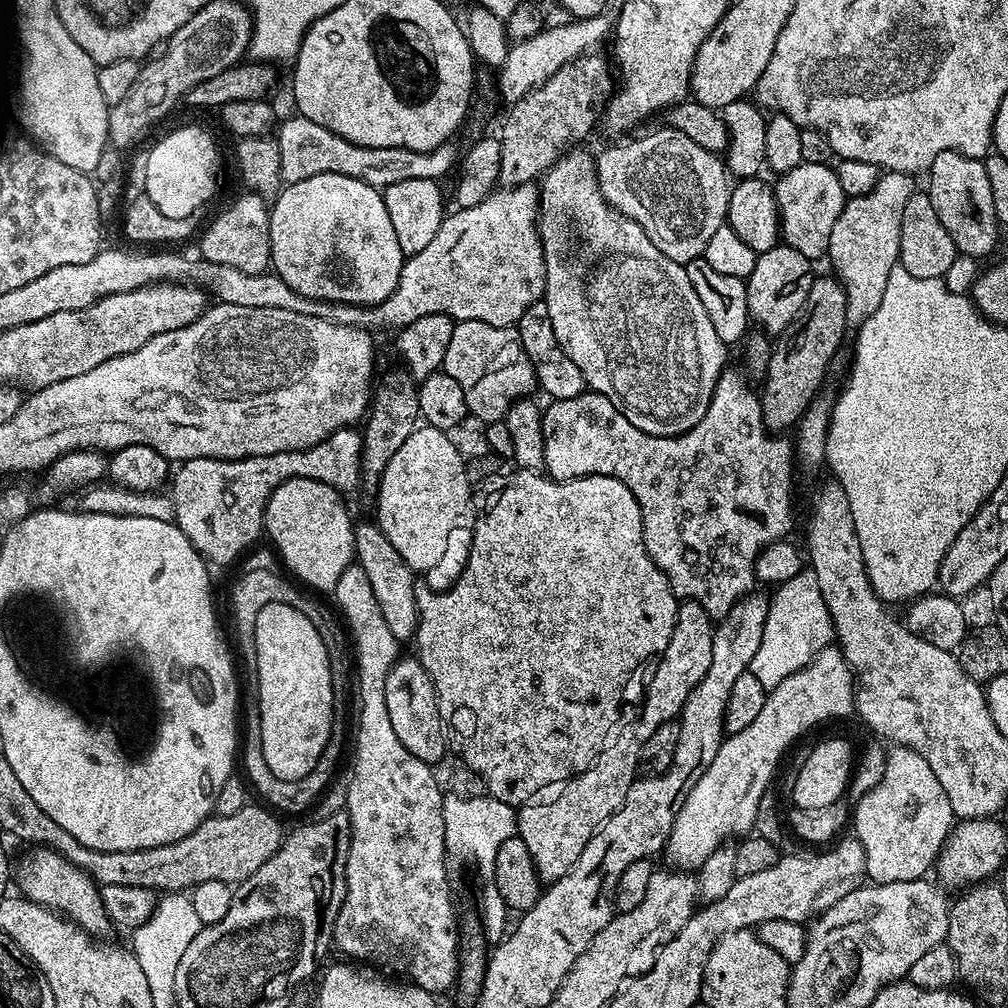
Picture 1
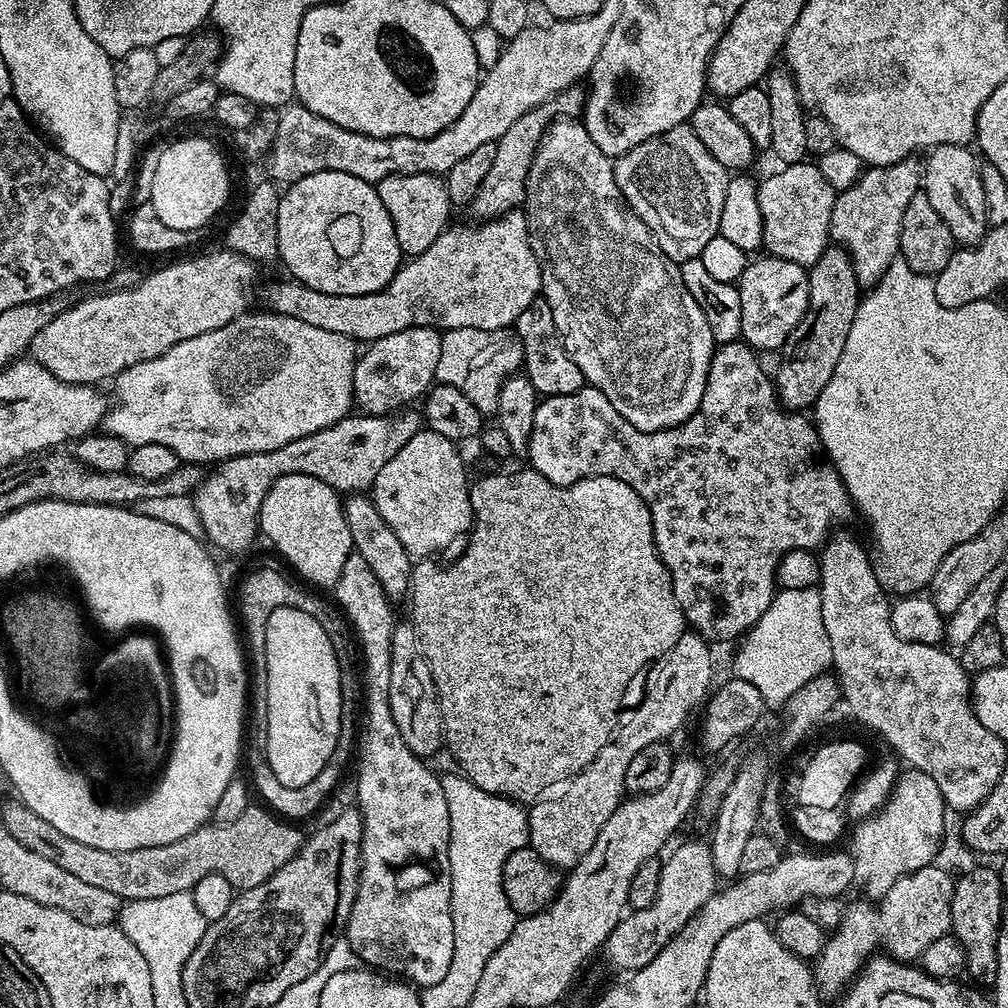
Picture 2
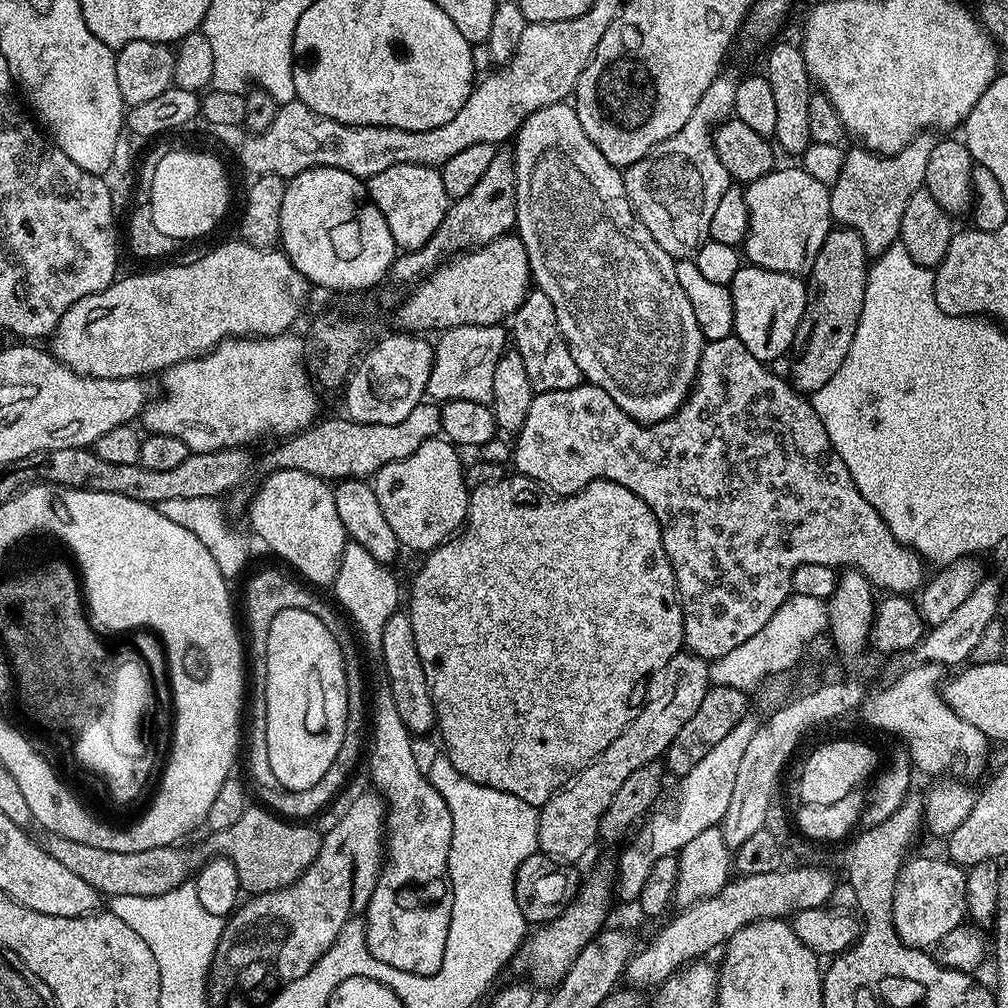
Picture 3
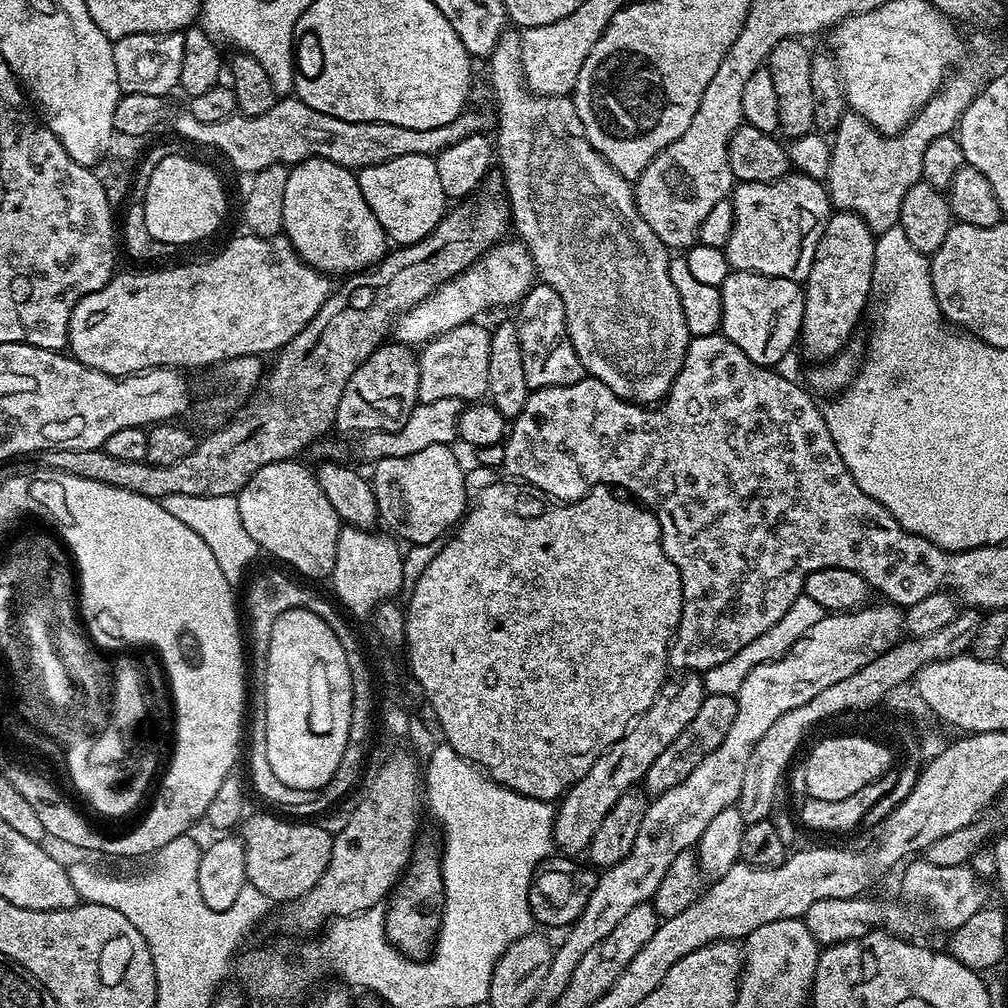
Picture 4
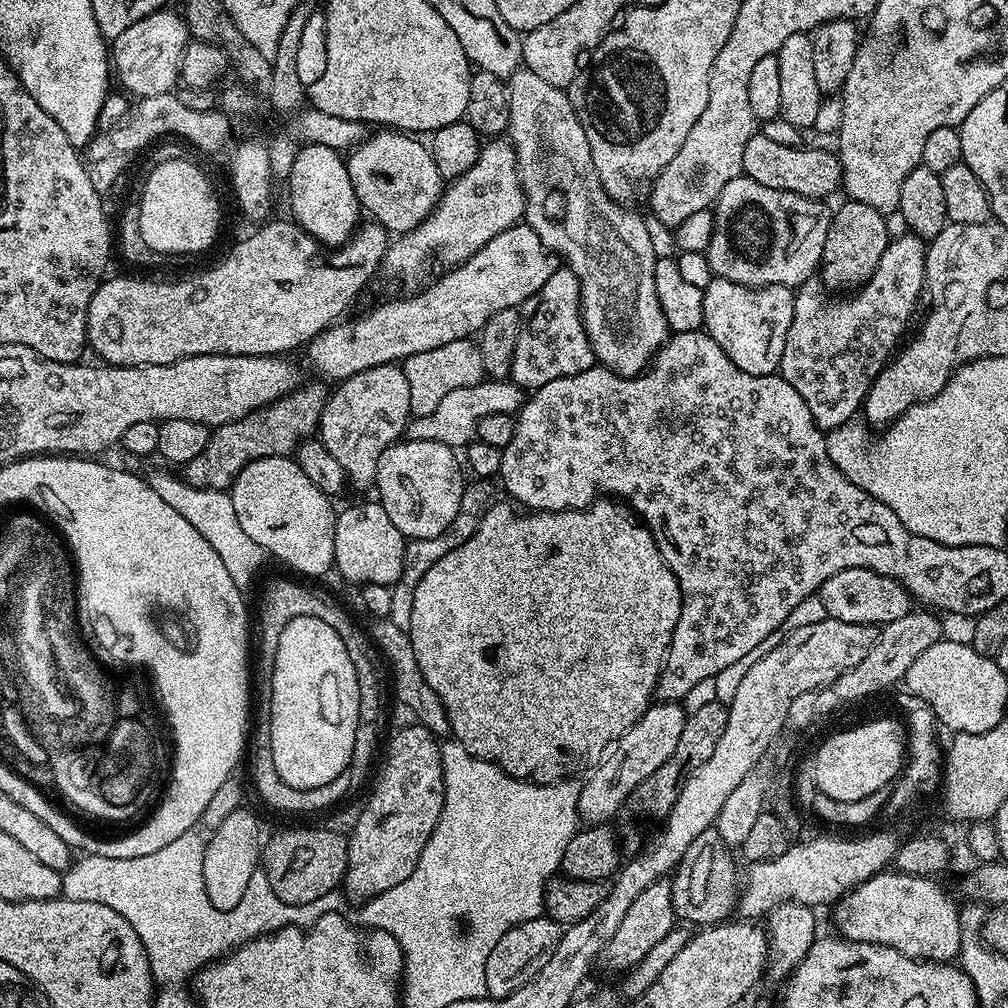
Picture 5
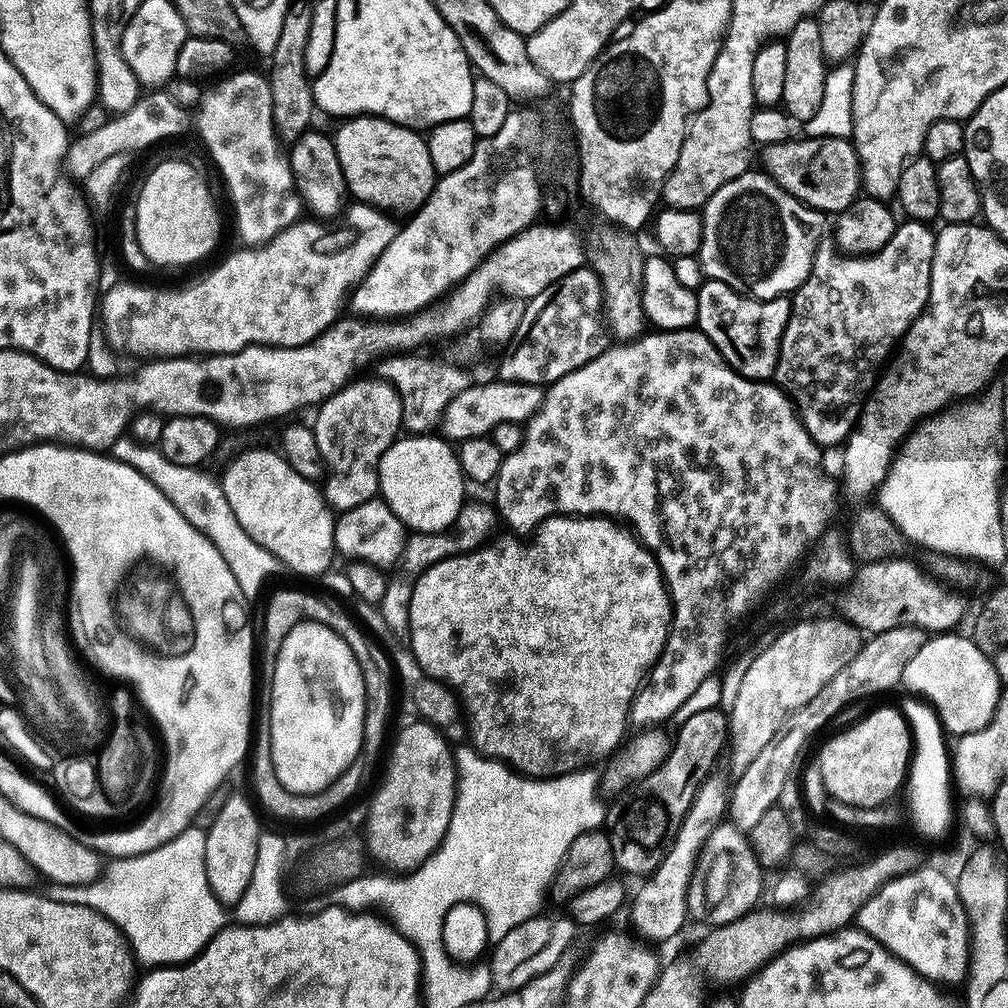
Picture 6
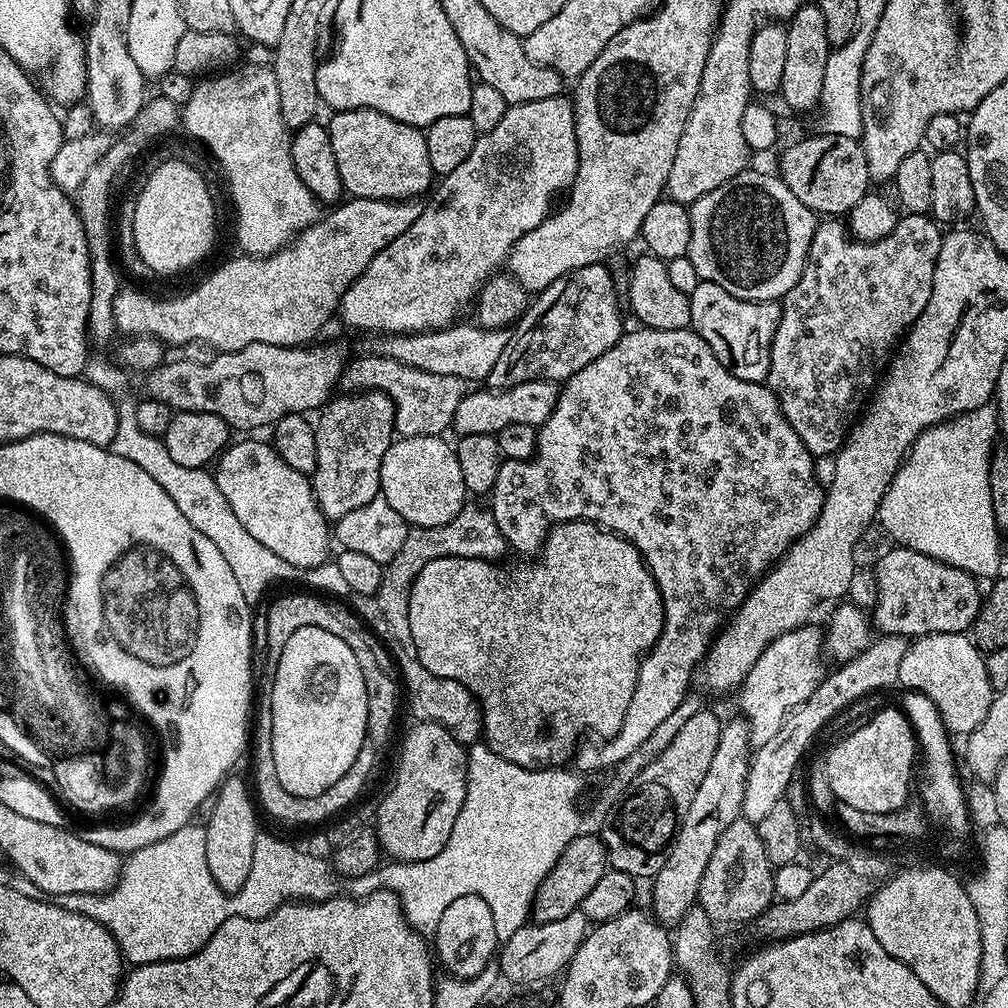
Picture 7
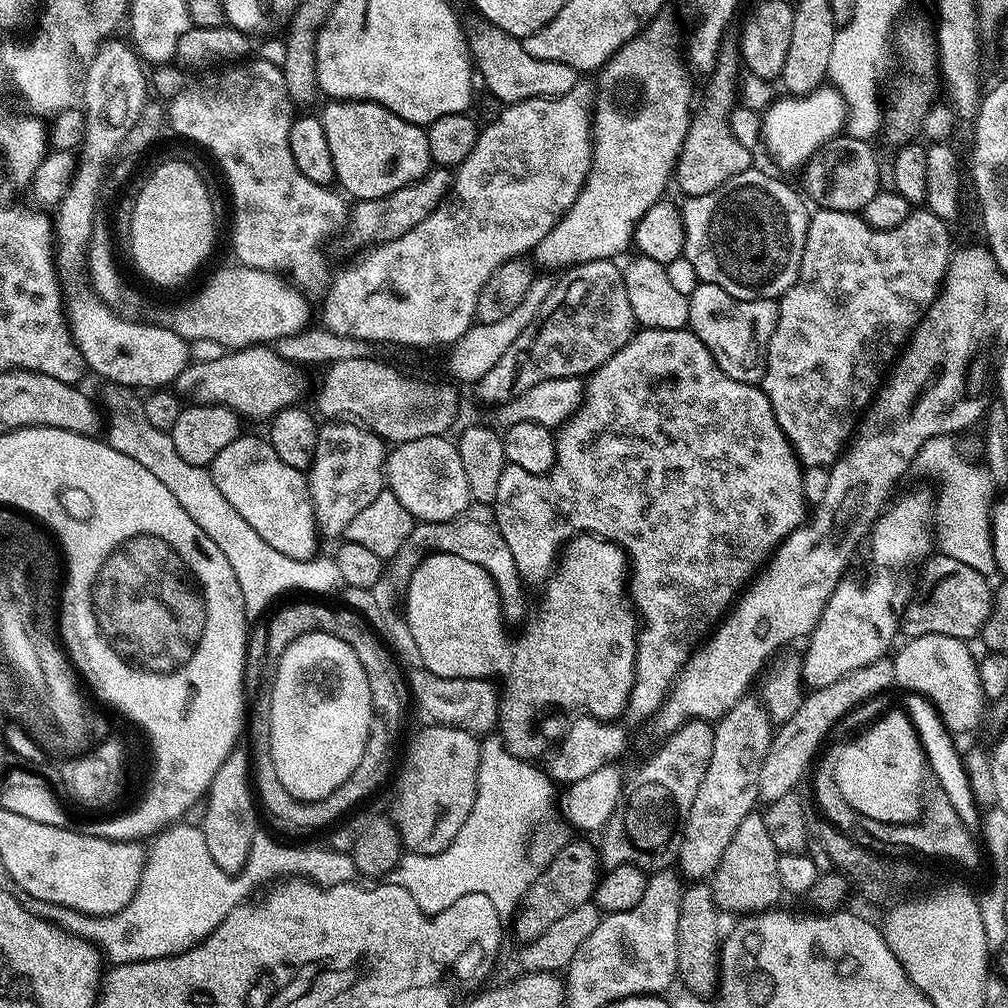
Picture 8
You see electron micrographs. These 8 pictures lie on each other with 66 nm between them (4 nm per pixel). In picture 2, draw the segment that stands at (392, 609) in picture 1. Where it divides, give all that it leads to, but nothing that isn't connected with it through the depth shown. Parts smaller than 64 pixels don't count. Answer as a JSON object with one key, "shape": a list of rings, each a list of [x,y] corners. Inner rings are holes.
{"shape":[[[348,494],[342,500],[346,526],[350,530],[350,538],[355,555],[366,558],[370,562],[370,570],[378,574],[378,582],[382,582],[384,593],[389,600],[399,602],[400,599],[409,595],[412,587],[412,570],[414,567],[413,557],[398,542],[398,534],[390,530],[390,522],[378,514],[378,506],[368,494]]]}

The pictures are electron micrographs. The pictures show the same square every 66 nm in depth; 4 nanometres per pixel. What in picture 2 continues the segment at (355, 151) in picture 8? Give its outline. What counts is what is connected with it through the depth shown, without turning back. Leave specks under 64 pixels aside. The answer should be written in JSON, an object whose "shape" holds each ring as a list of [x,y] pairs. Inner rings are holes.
{"shape":[[[398,174],[380,181],[375,189],[382,198],[382,206],[386,206],[386,214],[390,214],[390,222],[394,222],[394,234],[405,257],[411,258],[422,254],[422,250],[430,250],[444,229],[449,227],[448,215],[454,212],[454,207],[440,176]]]}

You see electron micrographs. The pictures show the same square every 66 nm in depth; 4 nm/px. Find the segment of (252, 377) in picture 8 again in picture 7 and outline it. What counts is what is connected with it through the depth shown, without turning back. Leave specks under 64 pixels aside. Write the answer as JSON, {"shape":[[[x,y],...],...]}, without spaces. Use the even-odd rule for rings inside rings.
{"shape":[[[251,344],[237,352],[220,352],[213,360],[176,360],[173,364],[169,362],[161,363],[160,367],[147,373],[148,380],[147,395],[153,400],[161,400],[163,404],[168,404],[176,412],[205,412],[206,414],[218,414],[233,429],[236,428],[264,428],[267,426],[275,426],[282,417],[287,416],[290,412],[298,412],[301,414],[312,414],[317,410],[323,409],[329,403],[330,397],[333,395],[332,387],[335,389],[340,383],[340,374],[346,367],[345,357],[340,357],[340,352],[336,348],[312,348],[316,346],[297,346],[294,348],[283,348],[282,346],[274,346],[273,344]]]}

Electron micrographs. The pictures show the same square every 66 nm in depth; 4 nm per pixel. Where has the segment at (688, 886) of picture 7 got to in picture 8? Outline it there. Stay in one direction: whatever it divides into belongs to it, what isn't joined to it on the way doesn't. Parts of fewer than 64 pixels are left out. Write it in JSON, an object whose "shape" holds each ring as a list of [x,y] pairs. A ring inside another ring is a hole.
{"shape":[[[752,694],[734,702],[734,706],[715,721],[710,766],[706,766],[706,778],[702,778],[702,786],[698,786],[698,794],[694,794],[694,806],[690,806],[682,825],[684,841],[680,844],[679,871],[685,877],[688,875],[689,881],[703,881],[720,865],[734,830],[738,830],[741,822],[757,807],[756,779],[773,735],[774,728],[765,705],[759,699],[756,701]]]}

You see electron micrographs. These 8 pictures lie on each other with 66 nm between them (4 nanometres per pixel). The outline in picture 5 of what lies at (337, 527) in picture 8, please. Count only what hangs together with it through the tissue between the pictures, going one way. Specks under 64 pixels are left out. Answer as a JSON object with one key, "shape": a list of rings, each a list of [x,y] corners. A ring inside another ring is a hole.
{"shape":[[[399,363],[379,364],[370,370],[362,370],[351,378],[343,381],[340,388],[328,397],[328,404],[324,407],[318,439],[334,454],[334,459],[342,465],[342,470],[348,472],[349,485],[356,488],[371,489],[376,482],[378,458],[392,443],[399,441],[405,435],[412,416],[410,406],[410,382],[406,382],[406,374]]]}

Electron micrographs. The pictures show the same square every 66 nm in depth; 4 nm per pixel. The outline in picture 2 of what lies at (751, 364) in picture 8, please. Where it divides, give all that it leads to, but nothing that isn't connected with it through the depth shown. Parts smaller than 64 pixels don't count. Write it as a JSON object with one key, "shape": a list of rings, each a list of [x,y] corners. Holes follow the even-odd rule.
{"shape":[[[767,254],[761,260],[753,259],[739,278],[738,287],[742,298],[743,343],[757,353],[783,349],[790,334],[802,322],[808,309],[808,268],[786,258]]]}

